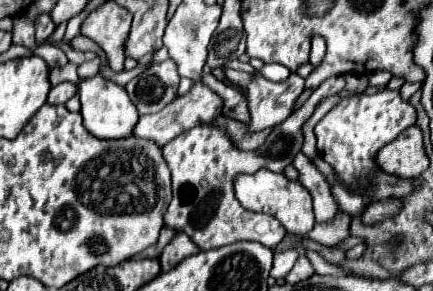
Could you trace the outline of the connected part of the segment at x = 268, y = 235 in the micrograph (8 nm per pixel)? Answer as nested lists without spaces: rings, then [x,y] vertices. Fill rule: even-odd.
[[[329,77],[327,81],[323,81],[321,87],[311,93],[301,109],[297,109],[283,123],[271,129],[263,147],[253,153],[235,149],[225,129],[213,125],[193,127],[191,131],[185,131],[169,141],[163,147],[163,157],[169,165],[173,179],[173,199],[165,213],[165,225],[175,231],[187,233],[201,249],[215,249],[235,241],[257,241],[263,247],[273,249],[285,237],[285,229],[275,217],[243,209],[233,195],[233,177],[239,173],[255,173],[261,167],[267,167],[273,173],[283,173],[283,169],[295,159],[295,155],[303,147],[305,121],[313,115],[313,111],[325,97],[339,95],[343,89],[345,77]]]

